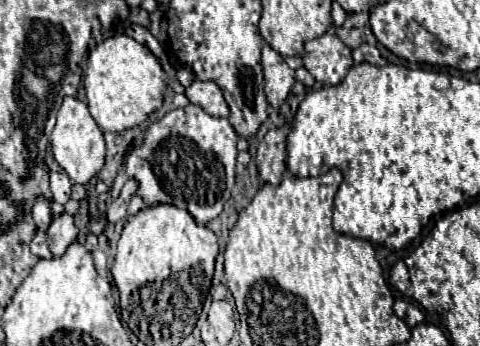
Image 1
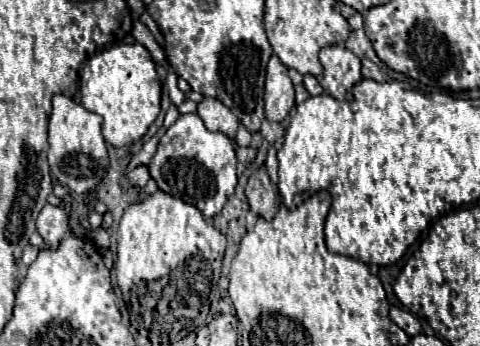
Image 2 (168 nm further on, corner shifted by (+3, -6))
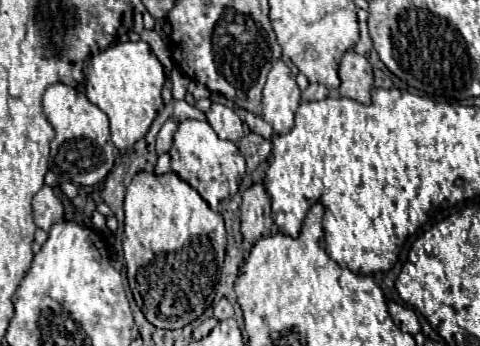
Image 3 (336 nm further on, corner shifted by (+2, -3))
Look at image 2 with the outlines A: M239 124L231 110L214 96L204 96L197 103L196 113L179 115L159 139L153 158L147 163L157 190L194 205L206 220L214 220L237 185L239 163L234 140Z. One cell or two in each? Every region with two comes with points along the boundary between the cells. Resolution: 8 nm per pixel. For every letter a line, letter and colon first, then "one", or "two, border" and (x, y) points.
A: two, border (196, 112), (210, 130), (224, 132), (233, 140)

